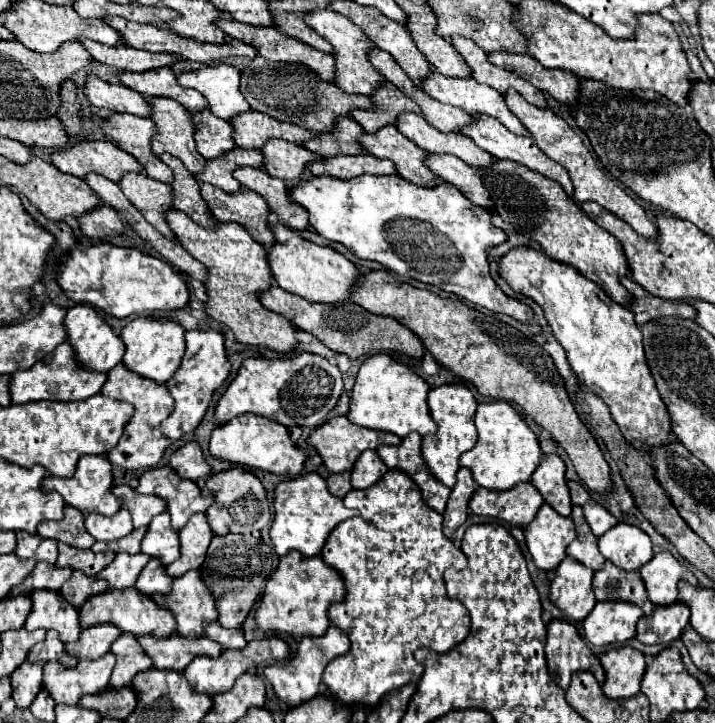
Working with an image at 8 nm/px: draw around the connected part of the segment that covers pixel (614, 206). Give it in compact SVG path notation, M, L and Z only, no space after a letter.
M507 93L505 95L505 101L507 101L507 107L521 119L521 123L527 125L531 137L535 139L537 147L547 155L551 157L553 161L561 163L567 171L569 171L569 177L575 185L575 195L573 195L573 201L575 203L585 203L585 201L597 201L599 205L603 205L607 211L615 213L619 219L627 221L639 235L643 237L651 237L655 239L659 235L659 229L657 229L657 223L647 215L647 211L637 205L625 191L623 187L615 185L613 179L609 179L599 167L597 167L597 161L593 159L593 155L589 153L589 149L583 145L583 139L567 125L567 121L559 115L555 115L551 109L539 109L531 103L527 103L519 93Z

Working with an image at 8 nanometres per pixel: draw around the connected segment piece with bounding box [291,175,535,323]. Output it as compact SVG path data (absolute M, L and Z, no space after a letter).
M361 175L361 177L353 177L353 179L349 179L349 181L337 181L335 177L317 177L317 179L313 179L313 181L301 181L295 189L291 189L291 199L309 211L309 219L311 219L309 225L311 225L313 231L317 231L321 237L325 237L325 239L329 239L329 241L343 243L343 245L345 245L347 249L351 249L357 257L369 259L369 261L377 261L377 263L381 263L385 269L397 273L397 275L403 277L403 279L417 279L417 281L423 281L423 283L427 283L427 285L433 285L433 287L439 287L439 289L443 289L443 291L449 291L449 293L457 295L457 297L463 299L463 301L469 301L469 303L473 303L473 305L481 305L481 307L485 307L485 309L489 309L489 311L493 311L493 313L505 313L505 315L509 315L509 317L513 317L513 319L517 319L517 321L521 321L521 323L531 321L533 315L535 315L533 309L531 309L527 303L521 303L519 299L513 299L513 297L505 295L505 293L501 291L501 287L499 287L499 285L493 281L493 277L491 277L489 259L487 259L489 249L493 249L493 247L505 243L505 241L507 241L507 233L505 233L501 227L493 225L491 213L489 213L489 211L485 211L485 209L473 205L473 203L471 203L455 185L451 185L451 183L441 183L441 185L437 185L437 187L417 187L417 185L413 185L411 181L405 181L405 179L399 177L399 175L385 175L385 177L373 177L373 179L369 179L367 175Z

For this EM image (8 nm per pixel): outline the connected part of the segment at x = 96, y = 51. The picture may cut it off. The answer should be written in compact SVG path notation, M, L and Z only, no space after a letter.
M81 41L89 53L93 55L95 61L123 69L123 71L151 71L151 69L159 69L159 67L173 67L175 63L179 63L179 57L173 53L149 53L149 51L141 51L129 45L117 45L117 47L109 47L97 41Z

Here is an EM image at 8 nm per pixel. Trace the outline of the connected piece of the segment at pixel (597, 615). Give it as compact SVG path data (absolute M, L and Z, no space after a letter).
M599 601L593 611L583 619L585 639L593 645L625 643L635 637L635 625L641 617L637 605L625 601Z

